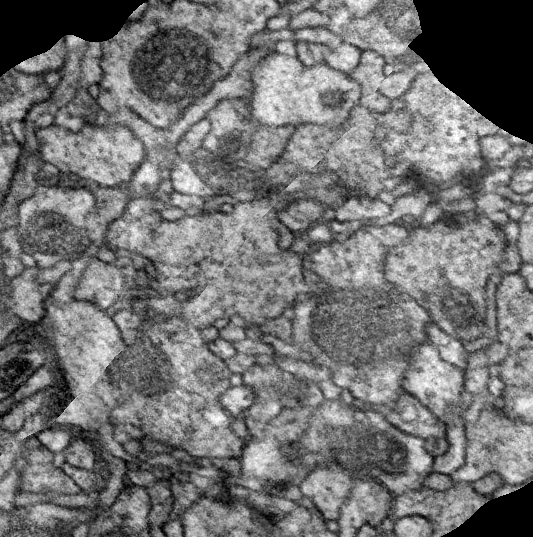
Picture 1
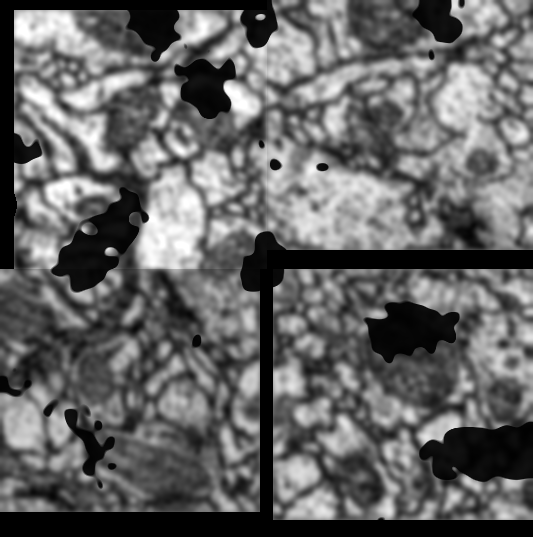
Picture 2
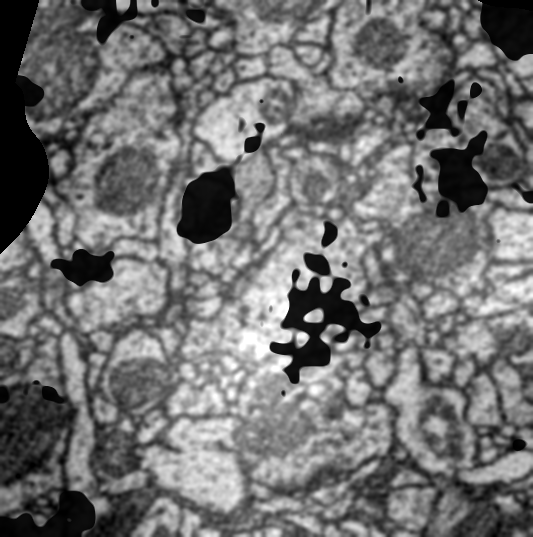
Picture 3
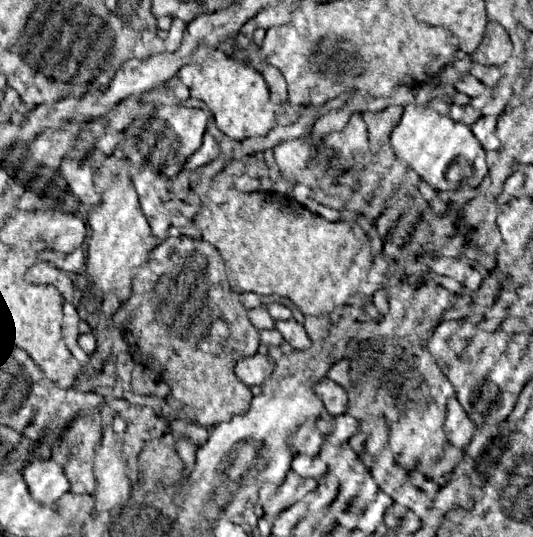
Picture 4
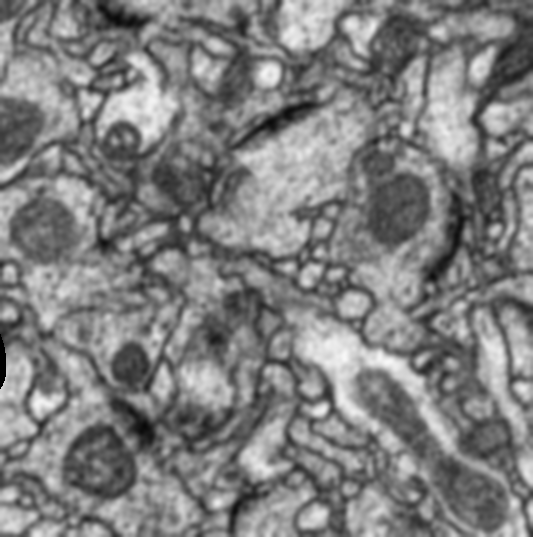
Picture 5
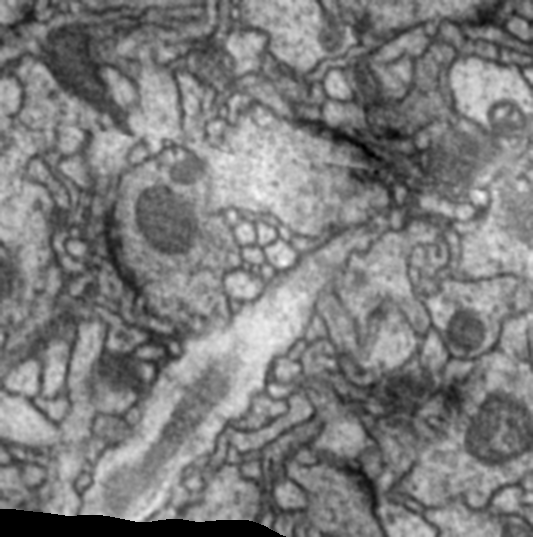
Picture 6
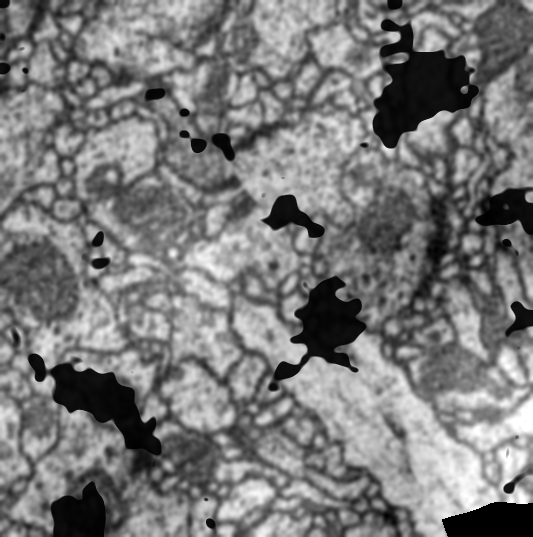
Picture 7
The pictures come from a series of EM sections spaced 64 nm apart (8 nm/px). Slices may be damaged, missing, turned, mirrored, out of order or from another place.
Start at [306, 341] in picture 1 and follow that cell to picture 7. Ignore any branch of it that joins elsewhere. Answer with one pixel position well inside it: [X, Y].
[199, 333]

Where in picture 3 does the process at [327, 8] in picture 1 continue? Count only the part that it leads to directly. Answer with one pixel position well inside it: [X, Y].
[198, 44]

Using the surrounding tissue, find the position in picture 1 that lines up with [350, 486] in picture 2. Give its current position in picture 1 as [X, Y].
[379, 465]

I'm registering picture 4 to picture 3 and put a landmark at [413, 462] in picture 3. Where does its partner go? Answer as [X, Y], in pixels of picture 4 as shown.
[203, 448]

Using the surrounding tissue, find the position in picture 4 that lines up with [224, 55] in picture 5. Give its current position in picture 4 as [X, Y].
[329, 130]

